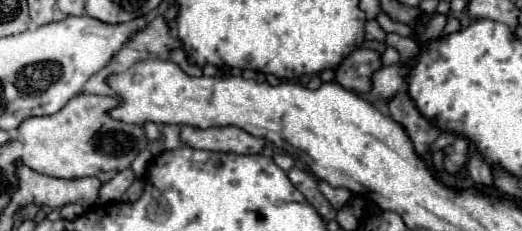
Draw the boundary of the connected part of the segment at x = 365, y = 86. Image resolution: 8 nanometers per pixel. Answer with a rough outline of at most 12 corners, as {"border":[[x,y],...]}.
{"border":[[357,48],[335,68],[335,82],[357,94],[373,90],[379,52]]}

